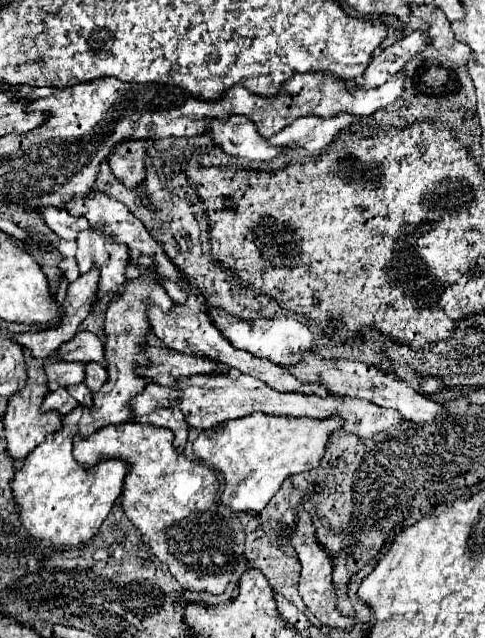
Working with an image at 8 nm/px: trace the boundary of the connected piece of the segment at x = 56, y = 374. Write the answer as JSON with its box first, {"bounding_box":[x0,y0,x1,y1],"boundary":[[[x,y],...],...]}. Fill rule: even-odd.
{"bounding_box":[45,360,85,390],"boundary":[[[47,360],[45,374],[49,390],[57,390],[61,386],[79,384],[85,380],[85,366],[81,362],[65,362],[65,360]]]}

